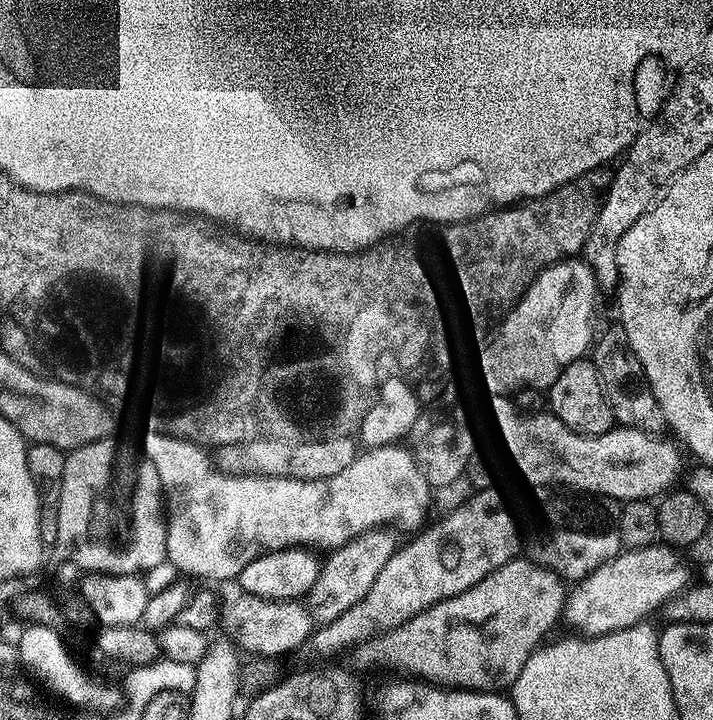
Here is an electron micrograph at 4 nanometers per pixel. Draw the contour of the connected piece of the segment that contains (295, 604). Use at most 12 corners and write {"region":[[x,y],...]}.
{"region":[[245,595],[224,604],[222,628],[256,658],[309,643],[311,612],[300,600]]}

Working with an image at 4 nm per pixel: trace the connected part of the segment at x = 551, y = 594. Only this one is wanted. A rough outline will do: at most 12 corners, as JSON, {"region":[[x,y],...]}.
{"region":[[531,558],[351,649],[352,664],[500,694],[569,589]]}

